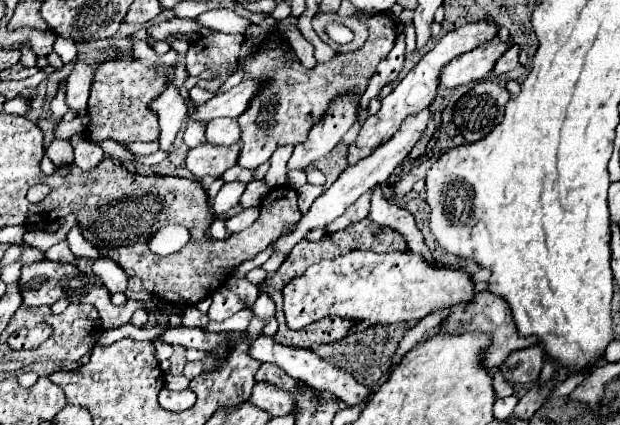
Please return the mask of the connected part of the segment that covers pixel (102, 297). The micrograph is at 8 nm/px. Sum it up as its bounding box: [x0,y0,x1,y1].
[20,261,140,329]

